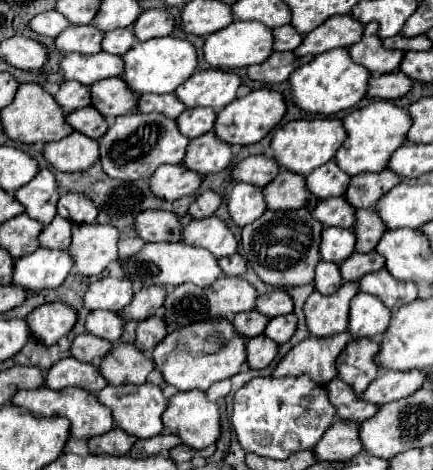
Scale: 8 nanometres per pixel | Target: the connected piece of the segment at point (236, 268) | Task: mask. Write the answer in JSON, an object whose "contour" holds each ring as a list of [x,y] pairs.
{"contour":[[[234,254],[234,256],[228,256],[228,258],[220,258],[218,266],[222,268],[222,272],[226,276],[242,276],[246,272],[246,262],[244,262],[244,258],[240,254]]]}

